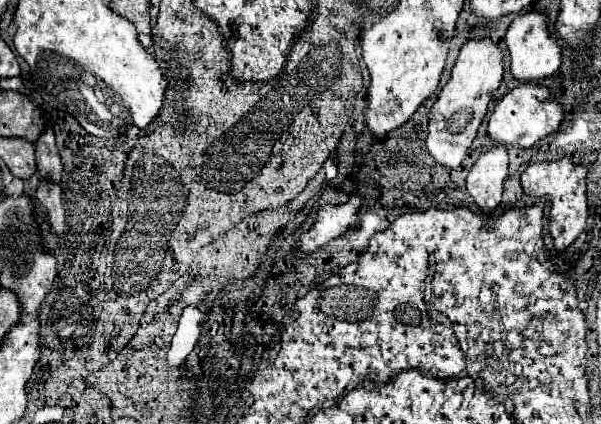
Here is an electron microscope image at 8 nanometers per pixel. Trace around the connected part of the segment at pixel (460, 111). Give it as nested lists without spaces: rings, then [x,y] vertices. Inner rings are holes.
[[[475,38],[463,44],[457,62],[453,66],[451,80],[441,90],[437,102],[429,112],[429,136],[427,148],[429,154],[449,168],[459,168],[467,156],[471,142],[477,136],[477,128],[481,126],[487,106],[501,86],[505,72],[505,60],[501,48],[491,38]]]

